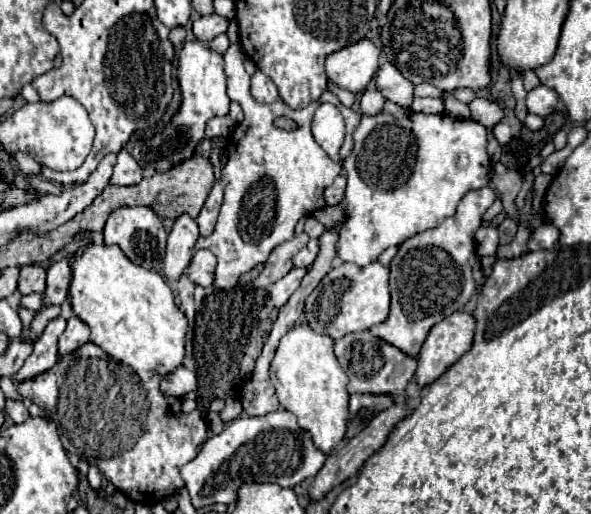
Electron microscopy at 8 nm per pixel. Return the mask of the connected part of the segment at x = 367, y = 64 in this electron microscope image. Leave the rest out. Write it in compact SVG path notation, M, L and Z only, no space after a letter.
M362 39L338 53L332 53L326 59L326 75L340 89L358 95L366 91L368 83L376 75L378 55L380 49L370 39Z

